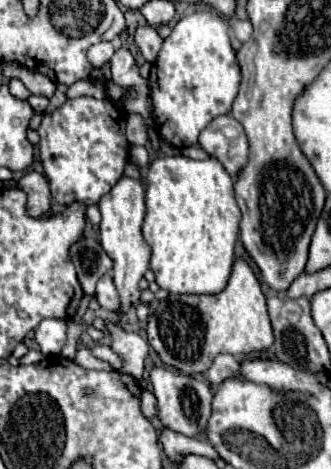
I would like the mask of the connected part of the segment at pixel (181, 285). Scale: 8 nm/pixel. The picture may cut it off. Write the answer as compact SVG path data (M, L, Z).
M158 156L150 168L148 168L148 176L146 176L148 188L146 188L146 208L148 208L148 218L144 218L144 238L152 248L152 258L150 258L150 268L156 276L156 282L160 288L172 292L172 294L218 294L222 292L222 288L228 284L228 276L232 270L232 262L234 262L234 244L238 238L238 224L240 224L240 208L234 200L234 182L228 176L228 172L222 168L222 164L216 158L208 158L204 162L186 158L186 156Z

